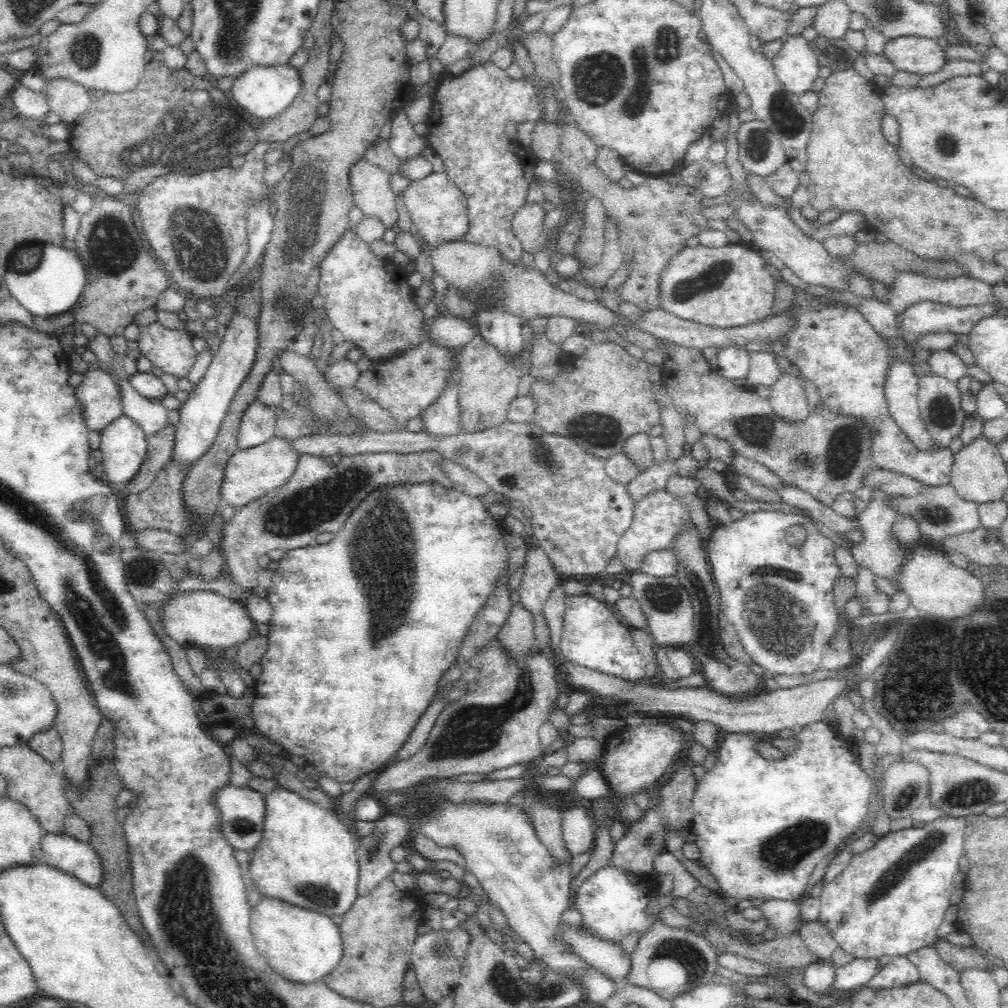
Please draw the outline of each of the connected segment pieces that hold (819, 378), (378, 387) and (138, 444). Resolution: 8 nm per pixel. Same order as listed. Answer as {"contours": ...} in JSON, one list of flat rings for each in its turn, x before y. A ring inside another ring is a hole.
{"contours":[[[794,287,790,304,783,311,789,323,775,340,782,344,782,356,794,364,801,374,816,386,822,409,832,416,850,418,852,421,859,422,867,430,869,457,872,465,909,476,922,485,940,486,950,483,955,454,948,446,936,443,928,446,918,445,900,426,898,419,894,417,893,410,890,409,890,401,886,393,890,370,898,364,912,364,918,358,920,350,923,350,922,338,928,334,954,331,968,335,978,322,998,316,1000,312,1002,312,1002,304,995,298,993,301,966,306,950,306,930,301,918,302,903,312,898,326,895,326,893,336,888,336,876,329,858,309,846,306,846,304,828,302,822,297,814,296,808,290]],[[430,340,408,345,386,358,373,360,366,370,360,371,354,388,373,400,391,416,395,430,406,431,412,418,421,417,426,407,438,396,445,377,445,364,451,350]],[[122,415,105,426,104,429,99,431,99,434,101,435,101,444,99,449,91,451,89,458,90,472,98,478,106,474,108,482,116,484,116,486,130,484,136,478,136,474,140,472,140,468,146,460,148,435,146,435,145,430,133,418],[102,461,104,472,102,472]]]}

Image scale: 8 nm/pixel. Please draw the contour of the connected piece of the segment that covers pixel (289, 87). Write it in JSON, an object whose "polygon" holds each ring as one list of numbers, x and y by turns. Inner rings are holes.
{"polygon":[[289,60,274,63,274,66,252,66,234,78,232,101,248,117,254,116,261,122,278,116,278,113,286,110,300,94,302,84,300,70]]}

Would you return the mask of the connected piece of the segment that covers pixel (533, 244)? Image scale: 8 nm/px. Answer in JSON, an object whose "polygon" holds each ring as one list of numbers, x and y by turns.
{"polygon":[[528,203,514,214,511,227,524,250,533,253,539,246,546,246,549,242,549,236,542,234,540,228,545,216,546,213,540,204]]}

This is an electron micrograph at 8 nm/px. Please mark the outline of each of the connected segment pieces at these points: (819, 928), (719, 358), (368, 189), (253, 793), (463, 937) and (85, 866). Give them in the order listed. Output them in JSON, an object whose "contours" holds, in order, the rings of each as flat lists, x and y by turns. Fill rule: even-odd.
{"contours":[[[819,918,803,921,798,931,809,952,812,952,816,958,820,958,822,961,828,961,834,950,839,947,834,935]],[[732,345,722,348,720,352,711,352,713,363,718,366,719,373,726,380,748,378,750,367,749,353,740,346]],[[360,159,350,168,350,182,355,200,365,216,380,216,387,229,396,226,396,194,390,187,391,172,378,164]],[[228,786,218,794,224,826,232,846,253,854,265,838,266,794,249,788]],[[458,927,456,930,438,930,418,936,412,950,412,968,418,986,426,1000,436,1006,444,998,450,998,456,992,462,976,462,959,472,940,472,929]],[[46,833,41,842,44,863,96,888,106,876,100,855,89,845,67,835]]]}

